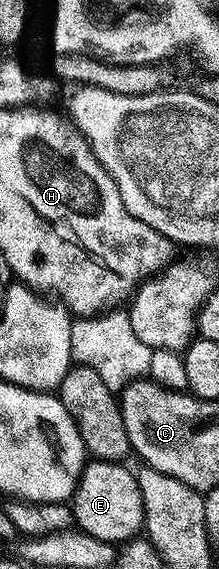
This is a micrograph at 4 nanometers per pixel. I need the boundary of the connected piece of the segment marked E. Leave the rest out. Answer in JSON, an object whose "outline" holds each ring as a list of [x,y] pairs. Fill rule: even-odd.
{"outline":[[[92,459],[84,463],[73,497],[73,520],[78,531],[93,534],[93,538],[101,538],[113,545],[140,535],[144,527],[142,494],[136,473],[130,472],[127,466],[114,460]]]}

